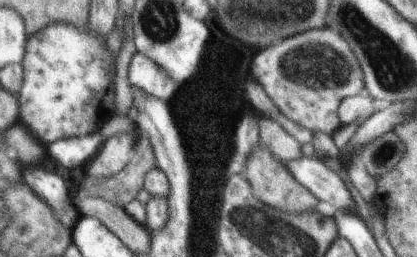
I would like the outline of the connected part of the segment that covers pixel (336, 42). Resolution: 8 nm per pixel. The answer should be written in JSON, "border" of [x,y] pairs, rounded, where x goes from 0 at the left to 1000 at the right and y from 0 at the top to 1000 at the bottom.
{"border":[[[794,105],[717,128],[626,191],[616,214],[607,206],[600,284],[688,463],[748,518],[775,514],[791,529],[815,498],[808,424],[818,393],[861,370],[871,346],[871,284],[851,206],[823,136]]]}

